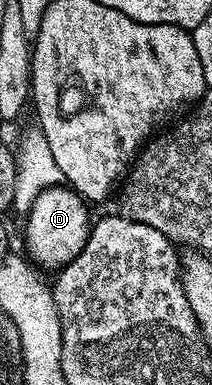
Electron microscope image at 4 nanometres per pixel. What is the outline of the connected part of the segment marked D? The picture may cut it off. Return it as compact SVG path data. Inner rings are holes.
M67 186L48 188L38 194L24 220L24 244L33 265L59 270L82 251L90 231L86 207L85 201Z

